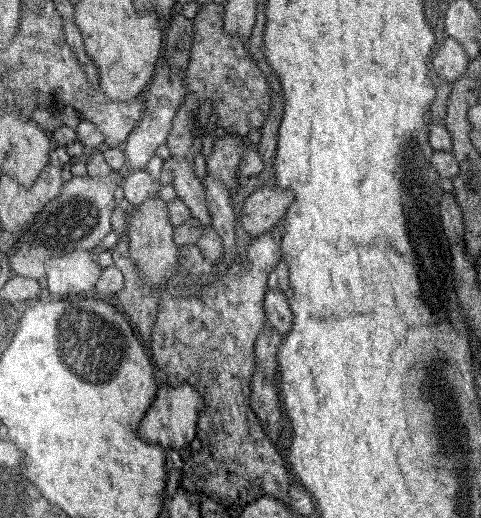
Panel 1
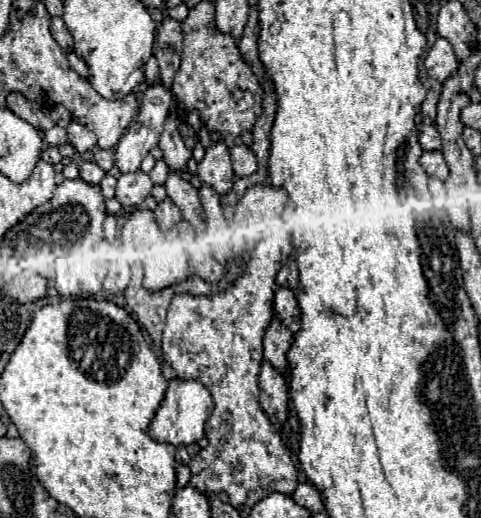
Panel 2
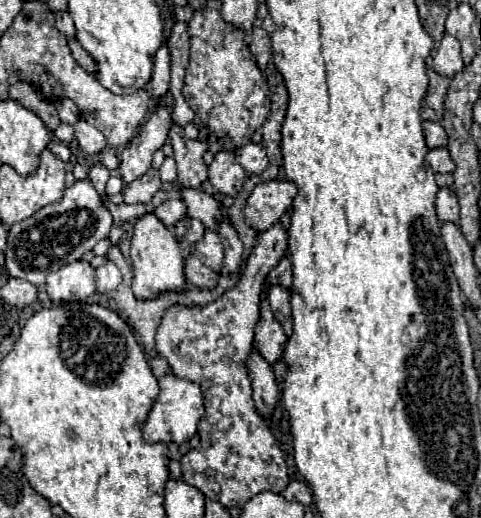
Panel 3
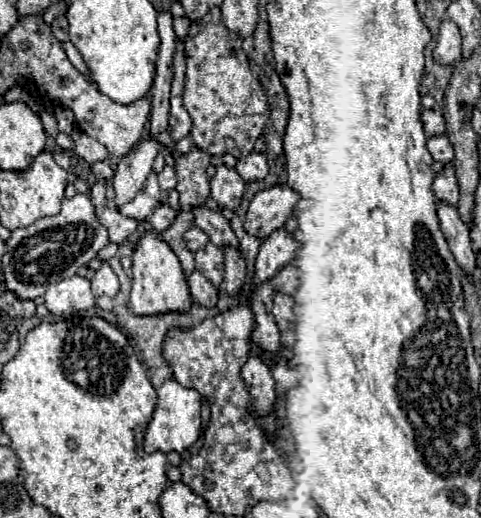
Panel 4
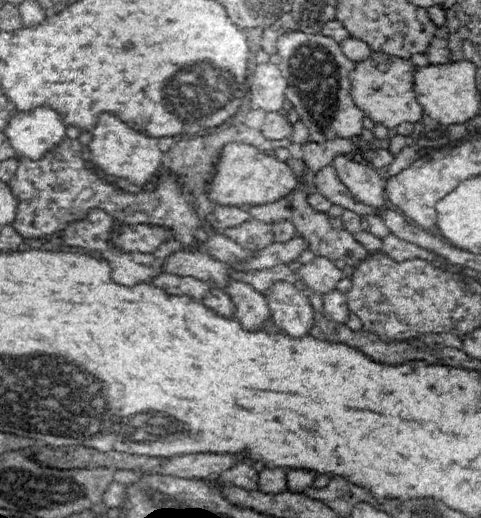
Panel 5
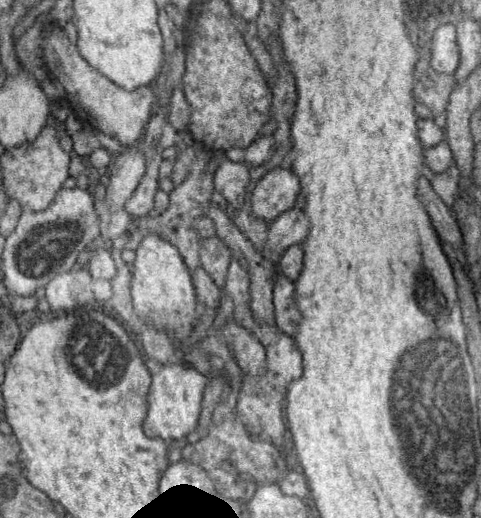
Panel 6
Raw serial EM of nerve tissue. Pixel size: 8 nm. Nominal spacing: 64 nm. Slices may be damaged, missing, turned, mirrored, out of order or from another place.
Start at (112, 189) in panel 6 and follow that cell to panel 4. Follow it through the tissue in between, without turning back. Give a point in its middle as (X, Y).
(131, 174)

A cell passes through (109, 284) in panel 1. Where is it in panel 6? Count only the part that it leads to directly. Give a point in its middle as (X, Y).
(101, 266)

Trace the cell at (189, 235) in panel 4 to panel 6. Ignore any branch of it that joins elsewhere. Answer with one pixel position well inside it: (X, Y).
(205, 227)

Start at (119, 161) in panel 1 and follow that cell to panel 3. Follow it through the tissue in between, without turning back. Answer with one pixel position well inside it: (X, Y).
(109, 159)

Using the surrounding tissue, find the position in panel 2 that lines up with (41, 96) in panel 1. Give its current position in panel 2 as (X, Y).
(33, 97)

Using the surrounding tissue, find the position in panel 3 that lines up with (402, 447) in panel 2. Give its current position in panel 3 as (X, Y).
(394, 448)

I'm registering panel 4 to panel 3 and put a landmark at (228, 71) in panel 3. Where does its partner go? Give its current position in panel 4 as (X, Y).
(227, 81)

